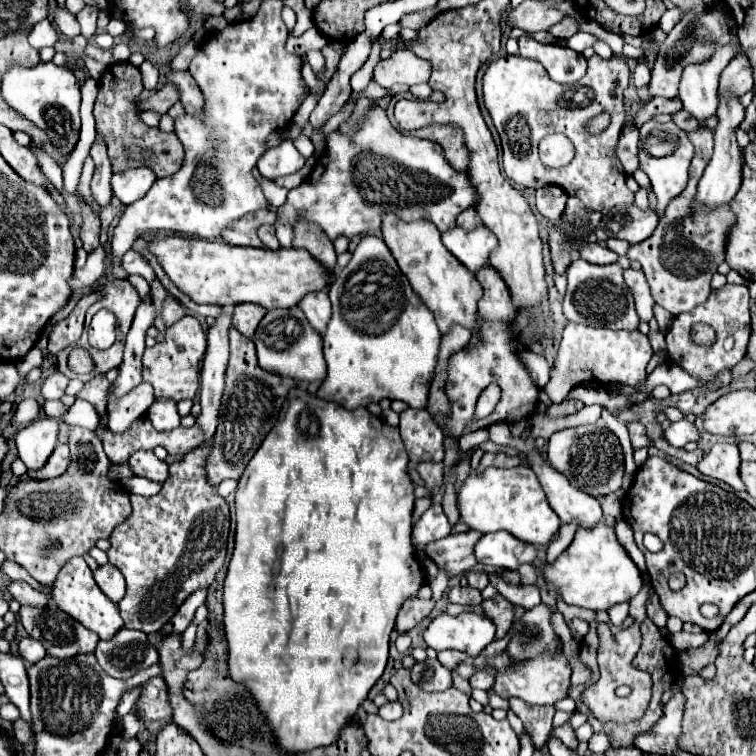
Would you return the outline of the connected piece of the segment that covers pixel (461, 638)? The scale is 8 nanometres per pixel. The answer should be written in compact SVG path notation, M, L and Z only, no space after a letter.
M462 612L458 616L450 616L450 614L440 614L436 616L430 626L426 628L424 632L424 640L430 648L434 648L436 652L440 650L460 650L460 652L466 652L468 656L478 656L492 640L494 640L494 624L492 620L488 620L486 616L480 616L480 614L472 614L472 612Z

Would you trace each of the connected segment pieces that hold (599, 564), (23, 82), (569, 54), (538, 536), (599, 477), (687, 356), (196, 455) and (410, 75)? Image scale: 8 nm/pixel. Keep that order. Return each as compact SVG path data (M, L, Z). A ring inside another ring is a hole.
M610 524L578 528L572 544L558 556L554 564L546 566L544 578L562 592L564 602L588 610L608 610L614 604L628 602L642 588L640 570L632 562L624 546L618 542L614 534L614 526Z
M52 62L46 64L38 64L34 68L22 68L22 66L14 66L12 70L8 70L2 78L2 96L4 100L16 110L20 112L24 118L32 120L40 130L44 130L52 144L56 144L58 148L64 148L64 152L72 152L76 142L78 142L78 134L80 134L80 84L74 78L72 70L66 66L56 66ZM52 110L58 110L58 114L62 114L64 126L70 126L70 132L66 136L58 136L54 132L54 124L48 122L48 116Z
M530 34L518 38L520 56L538 60L558 84L576 84L586 74L586 58L568 46L538 44Z
M526 464L510 470L488 468L482 476L470 474L458 494L458 512L460 520L466 522L470 530L478 530L482 534L506 530L534 546L548 544L562 524L550 508L536 474Z
M594 424L590 426L576 426L576 428L566 428L550 436L548 440L548 462L562 472L572 486L578 490L598 498L598 496L608 496L616 490L620 490L622 484L622 474L624 474L624 454L620 440L616 438L614 432L608 428L598 428Z
M726 284L720 290L712 290L710 298L696 306L692 312L686 314L678 314L674 320L672 330L666 334L666 344L668 344L668 358L672 364L684 368L688 374L702 378L702 380L710 380L714 378L720 370L736 366L748 348L748 340L750 340L750 312L748 312L748 288L746 286L736 286L736 284ZM694 324L708 324L714 328L714 332L718 332L718 342L710 344L710 346L702 346L696 344L692 340L692 328Z
M212 440L188 452L180 462L170 464L170 476L162 484L162 490L156 496L144 498L132 494L132 516L114 528L110 536L110 548L106 550L110 564L114 564L126 578L126 596L118 604L124 626L142 630L146 634L160 632L160 628L176 614L180 604L198 588L206 588L214 582L216 574L226 560L226 540L230 530L230 512L224 498L218 496L216 486L210 486L206 480L206 458L212 448Z
M402 48L402 50L394 50L388 60L380 60L376 64L374 80L384 88L390 88L394 84L412 86L412 84L428 82L428 76L432 74L430 70L432 64L428 60L418 58L408 48Z

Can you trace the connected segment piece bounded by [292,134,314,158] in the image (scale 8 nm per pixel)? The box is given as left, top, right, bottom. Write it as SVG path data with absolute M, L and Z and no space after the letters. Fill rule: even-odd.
M300 134L300 136L296 136L296 138L292 138L292 142L294 142L294 146L306 156L306 158L310 158L312 156L312 152L314 152L314 146L312 146L312 142L310 142L310 138L306 138L304 134Z

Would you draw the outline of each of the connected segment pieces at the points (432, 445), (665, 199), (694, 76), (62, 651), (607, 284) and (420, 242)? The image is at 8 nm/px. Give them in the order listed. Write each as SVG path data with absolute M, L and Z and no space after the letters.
M404 410L400 414L400 434L412 464L444 460L444 434L426 410Z
M648 120L640 126L640 168L648 174L652 190L657 198L657 212L660 219L664 216L664 210L672 198L676 198L688 182L688 166L694 156L694 146L688 140L686 132L678 128L674 122L654 122Z
M726 44L704 64L694 64L684 70L680 80L680 100L684 104L684 110L688 110L696 118L698 128L704 128L704 122L716 114L718 78L736 54L738 46Z
M50 602L46 608L32 608L32 606L22 606L20 608L20 618L22 618L22 626L28 632L28 636L40 640L44 644L44 648L48 650L50 656L58 656L58 658L72 658L76 654L90 654L94 652L96 644L98 644L98 634L90 632L88 628L84 628L80 622L76 622L72 616L64 614L62 610L58 610L54 606L54 602Z
M576 258L568 266L568 290L564 296L564 316L570 322L588 324L594 328L624 328L624 330L636 330L638 328L638 314L634 308L634 298L624 282L622 266L618 262L598 266L590 264L582 258Z
M384 214L382 238L394 254L400 270L408 276L414 292L432 310L440 332L448 332L452 324L466 326L470 330L478 324L478 300L482 296L480 282L468 268L464 268L442 244L438 228L430 220L404 222L394 214Z

